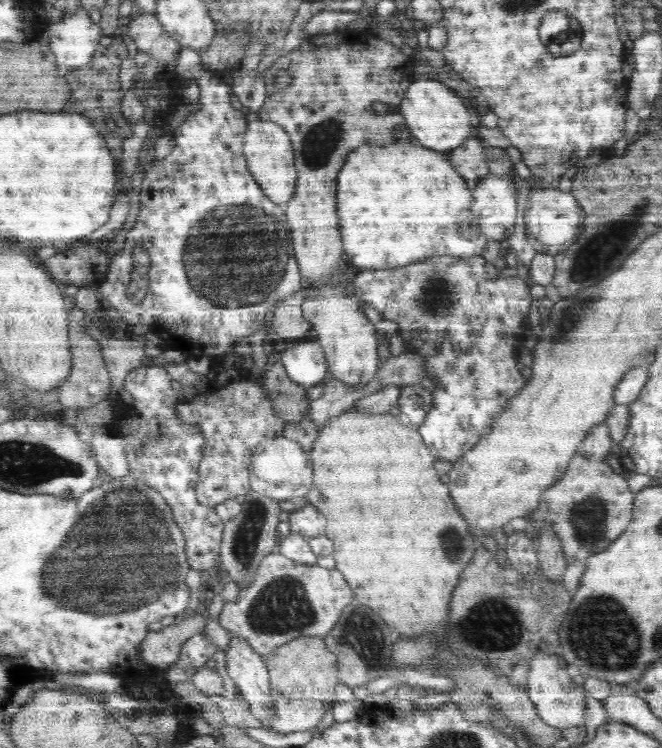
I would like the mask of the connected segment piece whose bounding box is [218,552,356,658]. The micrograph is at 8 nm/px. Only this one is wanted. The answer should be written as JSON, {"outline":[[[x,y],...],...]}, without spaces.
{"outline":[[[274,552],[258,564],[255,580],[248,587],[238,588],[238,598],[225,602],[218,623],[232,637],[246,639],[250,648],[266,658],[277,646],[295,638],[324,638],[339,621],[343,610],[356,599],[346,582],[336,568],[298,564]]]}

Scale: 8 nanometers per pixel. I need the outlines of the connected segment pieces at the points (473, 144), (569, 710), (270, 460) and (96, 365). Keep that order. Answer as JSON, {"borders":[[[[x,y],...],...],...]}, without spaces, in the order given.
{"borders":[[[[470,137],[448,152],[452,166],[466,180],[470,188],[474,188],[484,176],[490,173],[486,162],[486,147],[484,142],[480,142],[476,137]]],[[[538,651],[529,661],[527,693],[546,724],[560,730],[583,724],[586,695],[582,686],[572,680],[573,670],[563,658]]],[[[282,436],[264,442],[252,455],[249,469],[251,490],[274,500],[304,498],[313,483],[313,464],[309,453],[298,443]]],[[[74,307],[69,316],[69,338],[72,365],[67,382],[58,386],[58,406],[60,409],[66,408],[90,408],[109,398],[110,380],[105,361],[102,358],[100,343],[93,340],[86,334],[86,326],[89,324],[89,314],[80,308]]]]}

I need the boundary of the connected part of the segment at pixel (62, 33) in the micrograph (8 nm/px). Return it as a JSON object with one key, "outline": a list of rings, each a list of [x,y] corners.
{"outline":[[[80,9],[75,13],[65,12],[62,20],[48,23],[47,31],[50,46],[52,46],[52,52],[54,52],[51,59],[55,60],[57,66],[62,68],[64,72],[87,65],[99,48],[98,41],[103,36],[100,33],[101,28],[98,23],[92,22],[88,11],[84,11],[84,9]]]}

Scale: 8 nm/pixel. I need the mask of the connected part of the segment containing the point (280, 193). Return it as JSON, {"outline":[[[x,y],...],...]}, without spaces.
{"outline":[[[264,120],[250,122],[244,133],[243,155],[246,157],[248,170],[272,202],[283,206],[294,196],[298,178],[295,154],[291,138],[281,126]]]}

